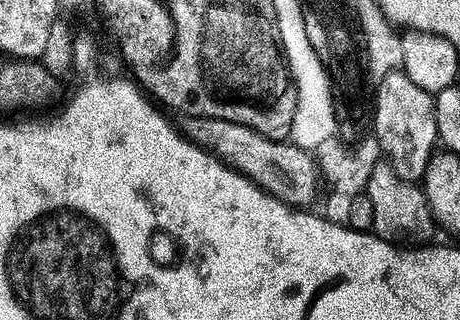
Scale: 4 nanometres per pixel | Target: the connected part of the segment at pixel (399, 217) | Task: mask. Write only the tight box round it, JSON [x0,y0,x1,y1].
[366,165,438,248]

